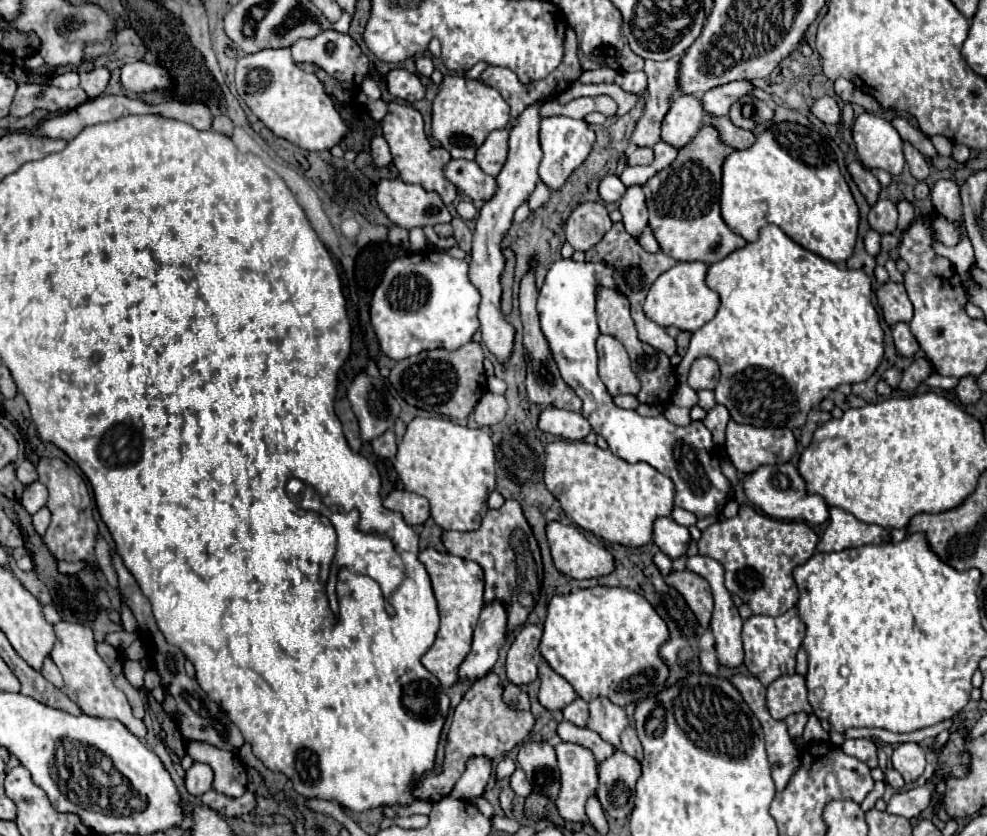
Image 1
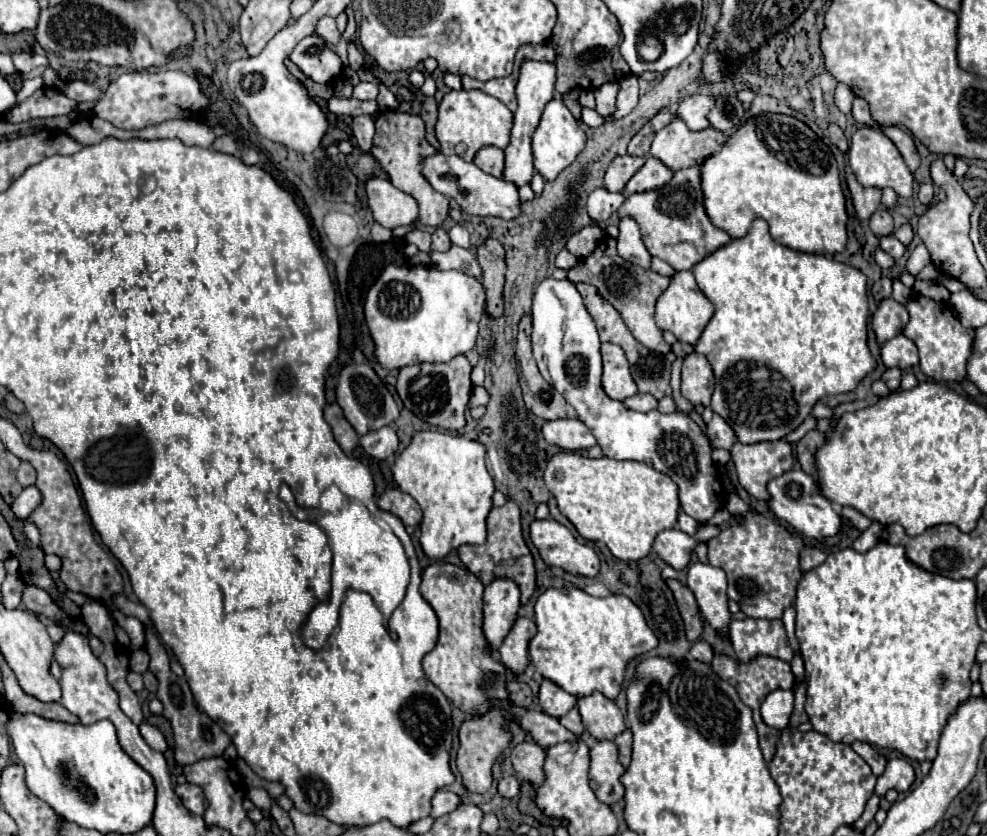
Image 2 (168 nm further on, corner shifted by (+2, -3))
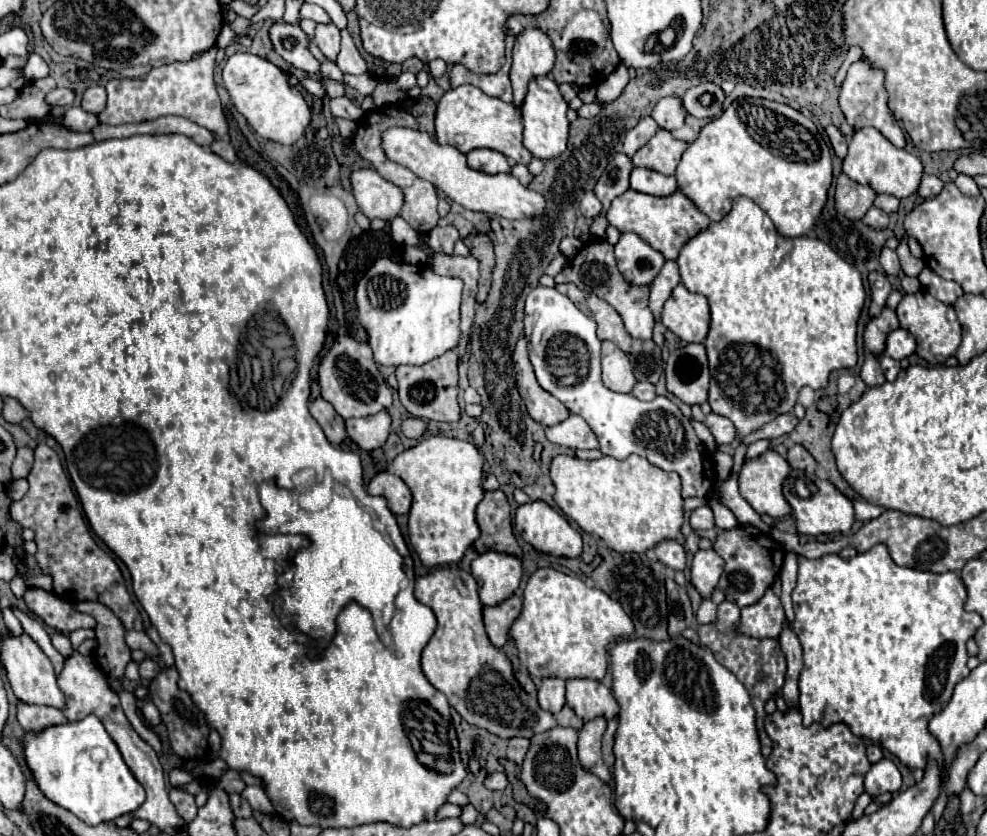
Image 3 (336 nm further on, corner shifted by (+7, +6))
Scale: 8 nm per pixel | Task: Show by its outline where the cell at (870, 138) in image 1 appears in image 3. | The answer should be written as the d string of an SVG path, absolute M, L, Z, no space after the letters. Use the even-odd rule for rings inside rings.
M865 127L865 129L857 129L849 143L849 153L843 161L843 173L855 183L869 185L875 193L889 193L895 195L897 199L903 199L917 193L923 177L923 165L919 157L911 155L905 149L897 149L873 127Z

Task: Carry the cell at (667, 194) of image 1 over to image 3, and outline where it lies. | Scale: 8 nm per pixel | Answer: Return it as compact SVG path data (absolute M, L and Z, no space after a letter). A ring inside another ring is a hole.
M631 189L611 203L611 209L607 211L607 221L621 233L637 233L653 249L663 253L665 259L677 259L683 243L687 243L691 235L697 235L699 231L703 231L703 227L707 227L707 223L711 223L707 215L703 215L681 191L675 191L675 195L669 195L667 199L655 199L653 195L643 195Z

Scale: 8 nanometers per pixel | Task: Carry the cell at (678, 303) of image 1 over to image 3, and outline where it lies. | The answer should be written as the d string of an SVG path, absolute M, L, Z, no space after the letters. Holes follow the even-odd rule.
M679 283L663 307L661 321L679 339L687 343L705 343L711 321L707 299L689 293L683 283Z

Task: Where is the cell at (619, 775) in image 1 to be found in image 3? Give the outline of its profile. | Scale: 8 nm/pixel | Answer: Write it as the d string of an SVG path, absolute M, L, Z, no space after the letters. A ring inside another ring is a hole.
M595 717L583 725L579 731L579 761L585 771L597 775L605 783L611 781L611 773L601 759L601 737L605 731L605 719Z

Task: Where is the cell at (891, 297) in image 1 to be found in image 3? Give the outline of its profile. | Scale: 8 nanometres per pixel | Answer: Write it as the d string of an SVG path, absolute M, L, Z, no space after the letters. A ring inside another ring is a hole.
M889 307L883 309L883 313L875 319L871 319L865 327L865 347L875 355L875 357L881 357L883 351L885 351L885 341L887 341L887 335L891 331L899 329L899 321L897 321L897 315L895 311L891 311Z

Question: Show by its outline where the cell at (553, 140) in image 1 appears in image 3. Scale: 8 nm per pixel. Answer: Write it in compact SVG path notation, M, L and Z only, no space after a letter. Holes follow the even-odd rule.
M541 75L529 81L527 95L521 105L521 115L523 115L523 145L531 151L533 157L553 159L555 155L561 155L565 151L569 137L567 109L569 107L559 93L559 85L553 81L551 75Z

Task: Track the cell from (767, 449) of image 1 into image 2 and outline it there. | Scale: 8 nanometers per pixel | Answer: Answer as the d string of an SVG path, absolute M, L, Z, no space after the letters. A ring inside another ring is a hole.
M784 438L756 444L742 444L736 440L730 454L738 472L738 482L758 500L768 500L766 482L784 474L794 464L792 444Z

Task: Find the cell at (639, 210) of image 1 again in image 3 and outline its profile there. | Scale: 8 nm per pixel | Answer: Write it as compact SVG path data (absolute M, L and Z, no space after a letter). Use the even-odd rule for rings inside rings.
M621 233L615 259L621 275L631 285L651 285L665 265L665 257L635 233Z

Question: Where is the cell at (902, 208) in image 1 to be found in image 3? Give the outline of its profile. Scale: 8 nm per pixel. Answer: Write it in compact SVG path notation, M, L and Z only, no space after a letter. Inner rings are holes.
M901 239L899 247L897 247L897 255L899 255L899 261L901 261L901 269L905 275L909 277L917 277L919 271L923 269L923 261L921 259L915 259L907 247L907 241Z

